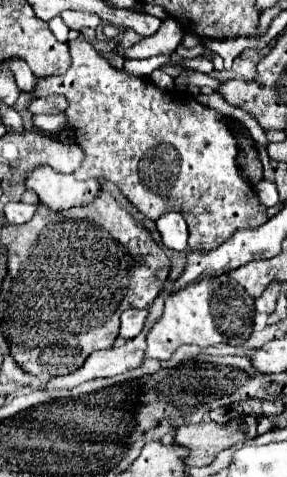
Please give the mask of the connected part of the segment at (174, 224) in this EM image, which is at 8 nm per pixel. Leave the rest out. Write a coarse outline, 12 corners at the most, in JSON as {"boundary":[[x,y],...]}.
{"boundary":[[181,213],[157,219],[163,245],[187,249],[187,223]]}

